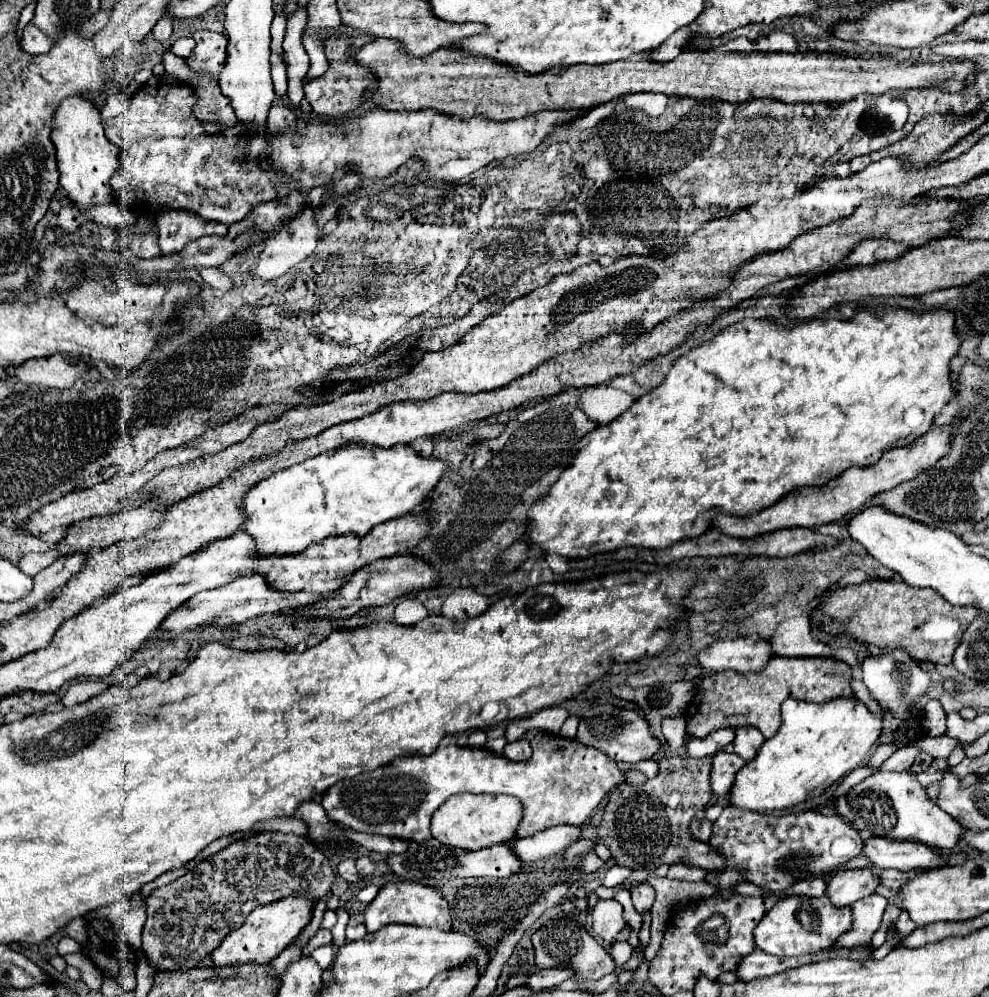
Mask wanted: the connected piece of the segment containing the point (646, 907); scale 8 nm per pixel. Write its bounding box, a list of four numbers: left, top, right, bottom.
[631,884,655,914]

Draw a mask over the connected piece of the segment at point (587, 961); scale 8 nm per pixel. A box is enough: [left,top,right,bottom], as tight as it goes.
[531,918,615,980]

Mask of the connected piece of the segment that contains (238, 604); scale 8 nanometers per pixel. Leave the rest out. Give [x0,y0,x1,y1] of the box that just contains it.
[161,576,317,638]

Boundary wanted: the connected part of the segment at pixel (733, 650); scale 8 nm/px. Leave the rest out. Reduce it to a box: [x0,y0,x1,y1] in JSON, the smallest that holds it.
[697,634,775,676]

